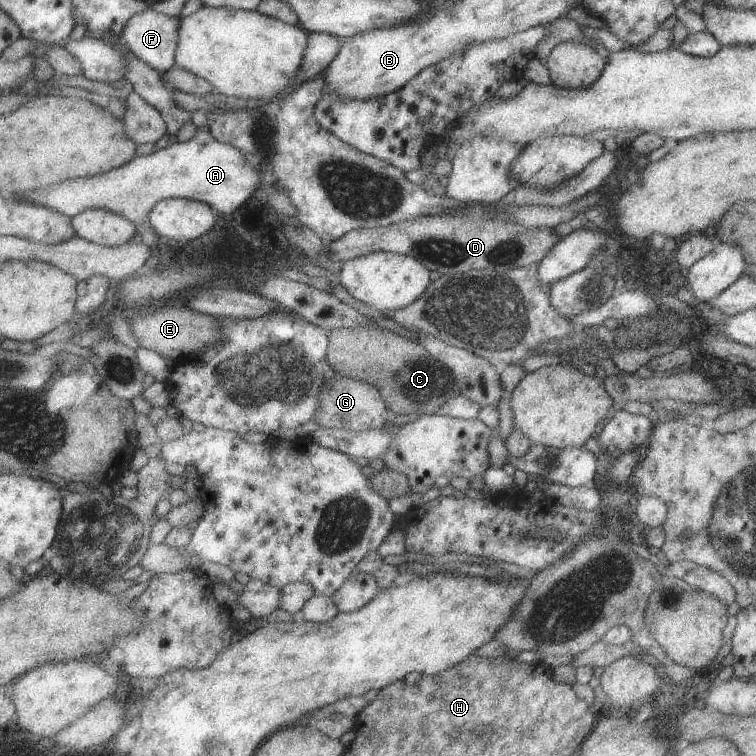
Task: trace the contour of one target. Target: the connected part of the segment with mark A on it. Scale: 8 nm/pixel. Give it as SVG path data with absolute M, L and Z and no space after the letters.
M197 128L195 136L188 142L176 142L151 155L136 157L126 166L106 174L83 177L73 182L63 182L53 190L39 190L27 194L25 200L41 202L58 212L75 217L93 208L105 208L124 215L132 222L149 225L155 206L172 197L186 197L209 204L218 213L233 214L249 200L262 184L262 174L249 162L241 150L221 143L214 138L209 128Z

